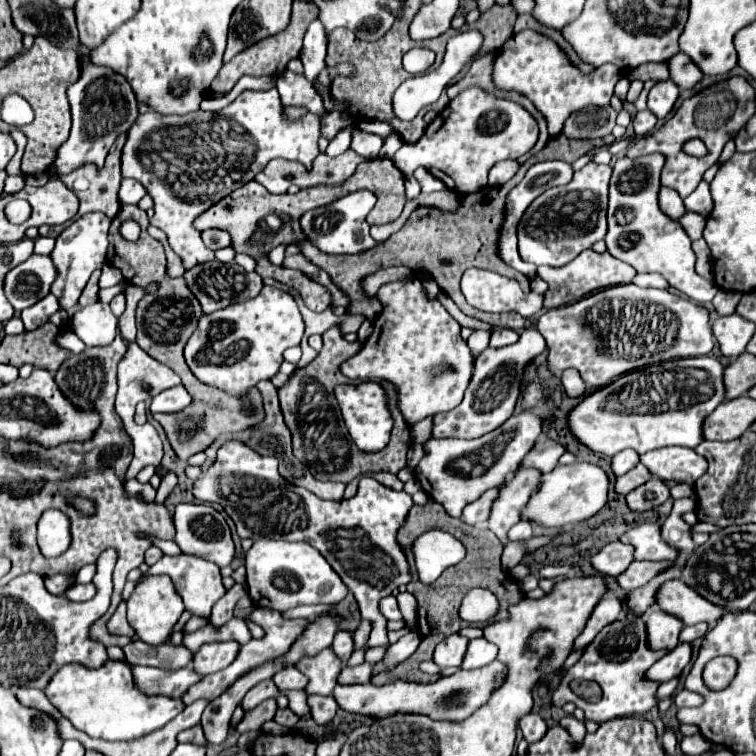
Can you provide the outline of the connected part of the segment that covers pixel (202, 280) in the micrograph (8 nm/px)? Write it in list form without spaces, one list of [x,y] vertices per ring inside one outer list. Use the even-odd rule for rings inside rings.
[[[210,261],[210,263],[198,265],[192,271],[186,271],[184,279],[206,313],[224,309],[234,303],[242,303],[244,299],[252,299],[260,293],[262,285],[264,285],[258,273],[246,273],[240,265],[226,265],[224,267],[224,263],[220,263],[220,261]]]

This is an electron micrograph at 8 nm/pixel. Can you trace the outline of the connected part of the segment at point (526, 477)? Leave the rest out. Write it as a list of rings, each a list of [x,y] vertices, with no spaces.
[[[522,469],[500,489],[496,505],[492,507],[488,529],[496,533],[502,545],[508,545],[508,529],[522,519],[522,510],[526,507],[532,491],[538,487],[542,473],[538,469]]]

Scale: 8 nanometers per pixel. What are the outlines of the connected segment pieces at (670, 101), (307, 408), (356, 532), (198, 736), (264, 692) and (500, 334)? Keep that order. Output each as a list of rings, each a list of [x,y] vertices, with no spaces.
[[[660,81],[652,87],[650,95],[648,95],[648,109],[658,117],[658,119],[666,119],[666,115],[674,109],[674,103],[680,95],[680,89],[674,81]]]
[[[338,327],[328,329],[324,335],[324,349],[318,353],[318,357],[306,367],[298,369],[292,379],[278,389],[280,395],[280,407],[286,421],[286,427],[292,433],[292,453],[294,457],[308,465],[310,473],[318,481],[340,481],[350,483],[354,477],[370,471],[388,471],[398,473],[402,467],[406,467],[406,451],[410,447],[410,429],[396,427],[392,431],[390,443],[378,451],[378,453],[364,453],[358,447],[352,449],[352,439],[346,431],[346,425],[340,415],[340,407],[334,397],[336,383],[346,383],[348,379],[342,375],[340,365],[354,357],[360,349],[338,349]]]
[[[228,441],[224,447],[220,447],[216,463],[210,465],[202,473],[202,477],[194,483],[194,497],[198,497],[200,501],[220,503],[224,507],[224,511],[234,519],[238,535],[242,539],[268,537],[268,539],[284,539],[284,541],[308,541],[312,547],[316,547],[324,555],[324,559],[340,575],[340,579],[348,587],[348,591],[352,591],[352,595],[356,597],[362,617],[374,621],[370,639],[366,641],[364,647],[360,647],[352,653],[352,657],[346,661],[348,667],[364,663],[364,653],[370,647],[388,645],[386,619],[380,615],[378,601],[386,595],[392,595],[392,591],[398,589],[400,585],[408,585],[412,579],[406,555],[398,543],[398,529],[404,525],[406,515],[414,505],[412,497],[406,491],[394,491],[394,489],[388,489],[388,487],[376,483],[376,479],[362,477],[358,493],[352,499],[324,501],[324,499],[318,499],[314,493],[310,493],[308,489],[296,487],[296,485],[288,483],[286,479],[282,479],[278,473],[276,457],[262,457],[262,455],[256,455],[250,447],[244,447],[244,443]]]
[[[198,723],[198,725],[194,725],[194,727],[186,729],[186,731],[182,731],[182,733],[178,735],[178,741],[180,741],[180,743],[196,743],[196,745],[208,745],[208,741],[206,741],[206,737],[204,737],[202,723]]]
[[[266,679],[266,681],[254,685],[254,687],[246,693],[246,697],[244,697],[244,701],[242,701],[242,707],[244,707],[244,711],[248,711],[248,709],[256,707],[258,703],[262,703],[262,701],[266,701],[266,699],[270,699],[270,697],[276,697],[276,695],[278,695],[278,687],[274,685],[272,679]]]
[[[496,327],[492,331],[492,337],[490,337],[490,347],[498,349],[498,347],[506,347],[506,345],[512,345],[518,341],[518,333],[514,329],[502,329],[502,327]]]

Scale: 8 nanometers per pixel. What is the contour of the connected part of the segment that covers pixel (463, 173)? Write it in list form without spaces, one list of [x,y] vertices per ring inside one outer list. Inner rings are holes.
[[[468,87],[450,101],[414,145],[406,143],[392,161],[404,175],[412,175],[412,171],[422,165],[448,189],[468,193],[488,185],[488,171],[494,163],[522,157],[534,147],[536,139],[538,123],[522,105],[500,99],[480,87]],[[494,111],[500,115],[504,113],[506,117],[492,117]]]

